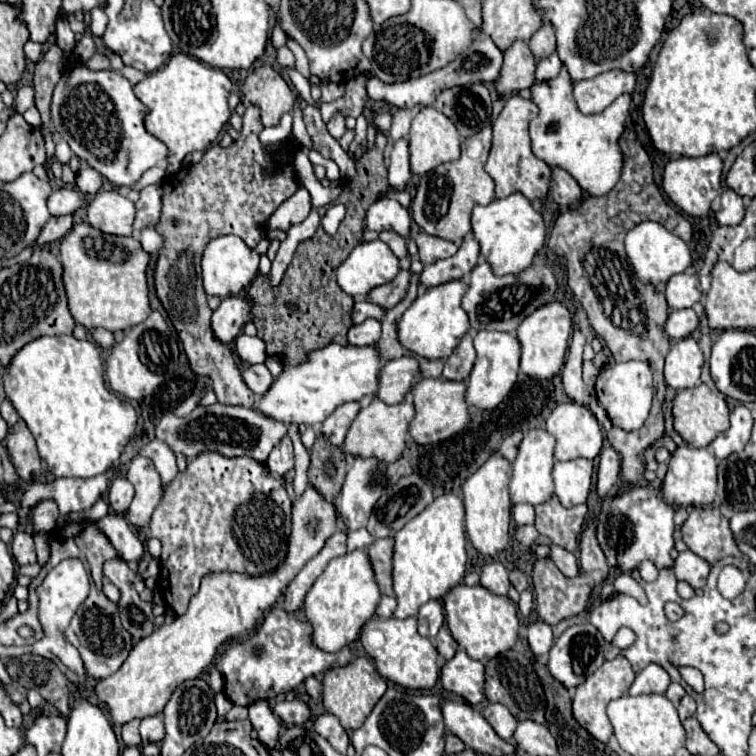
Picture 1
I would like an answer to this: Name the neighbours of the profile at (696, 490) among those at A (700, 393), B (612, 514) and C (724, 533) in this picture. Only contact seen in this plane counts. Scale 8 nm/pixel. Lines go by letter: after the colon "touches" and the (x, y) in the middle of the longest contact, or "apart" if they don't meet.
A: touches (696, 447)
B: touches (661, 489)
C: touches (701, 506)

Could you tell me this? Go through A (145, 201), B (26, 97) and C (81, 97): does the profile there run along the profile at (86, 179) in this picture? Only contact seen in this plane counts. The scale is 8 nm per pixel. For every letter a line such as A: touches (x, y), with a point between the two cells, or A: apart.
A: apart
B: apart
C: touches (95, 169)

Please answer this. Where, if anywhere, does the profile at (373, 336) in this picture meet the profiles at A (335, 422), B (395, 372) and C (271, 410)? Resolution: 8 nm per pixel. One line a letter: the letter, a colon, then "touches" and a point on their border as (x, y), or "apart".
A: apart
B: apart
C: touches (361, 345)

